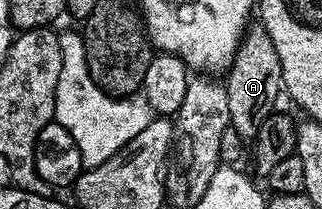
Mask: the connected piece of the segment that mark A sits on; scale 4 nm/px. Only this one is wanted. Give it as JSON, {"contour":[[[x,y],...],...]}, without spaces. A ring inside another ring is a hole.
{"contour":[[[247,25],[234,62],[225,71],[224,85],[228,92],[228,112],[232,129],[244,140],[257,139],[260,127],[275,113],[277,106],[274,105],[278,102],[278,93],[281,95],[284,90],[280,56],[276,56],[276,44],[272,44],[272,36],[268,36],[265,26]]]}

